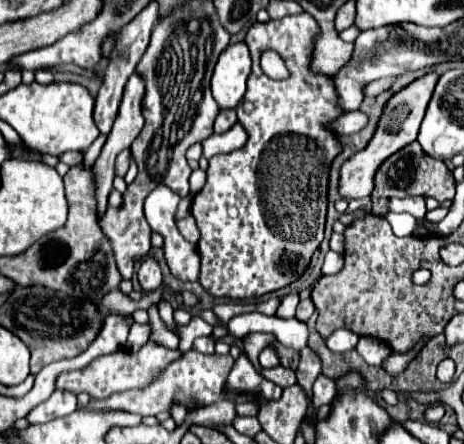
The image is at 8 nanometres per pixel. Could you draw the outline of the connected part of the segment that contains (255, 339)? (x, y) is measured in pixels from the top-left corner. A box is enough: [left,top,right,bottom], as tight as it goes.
[244,334,274,370]

